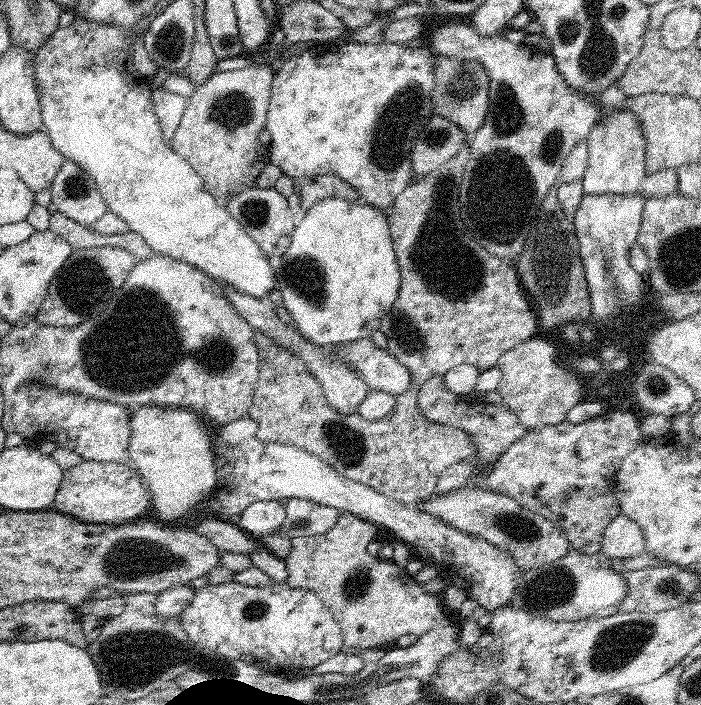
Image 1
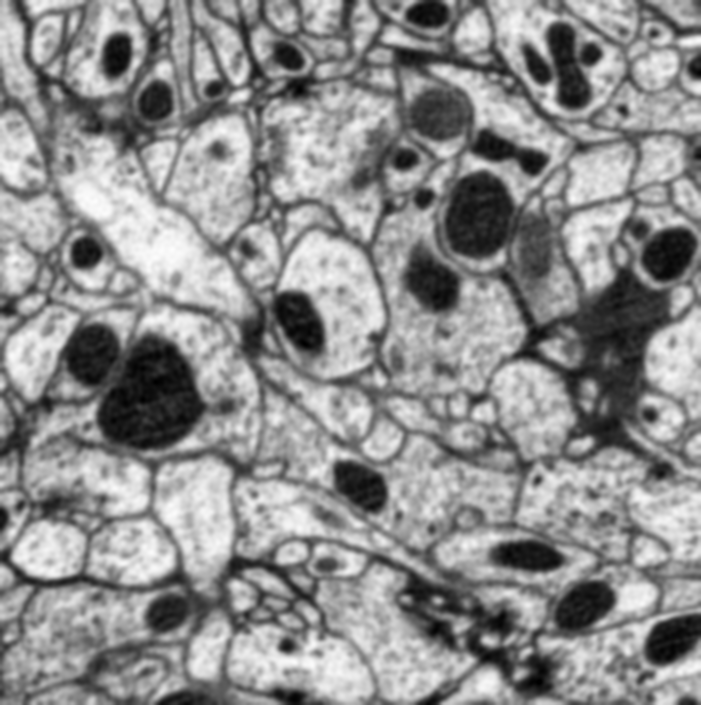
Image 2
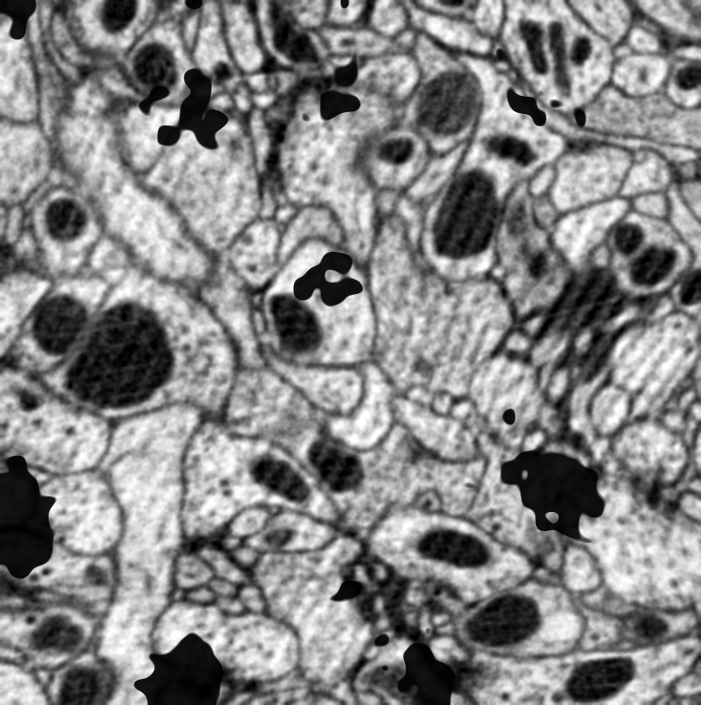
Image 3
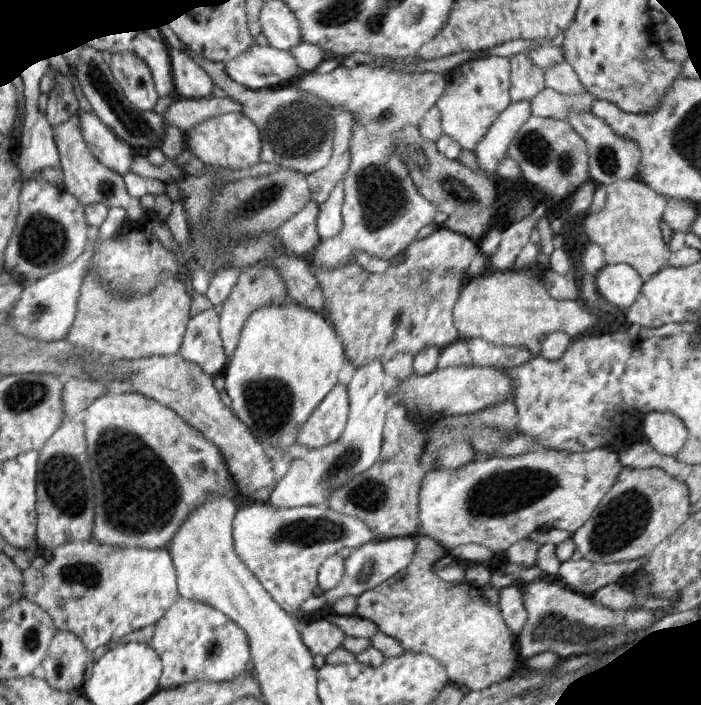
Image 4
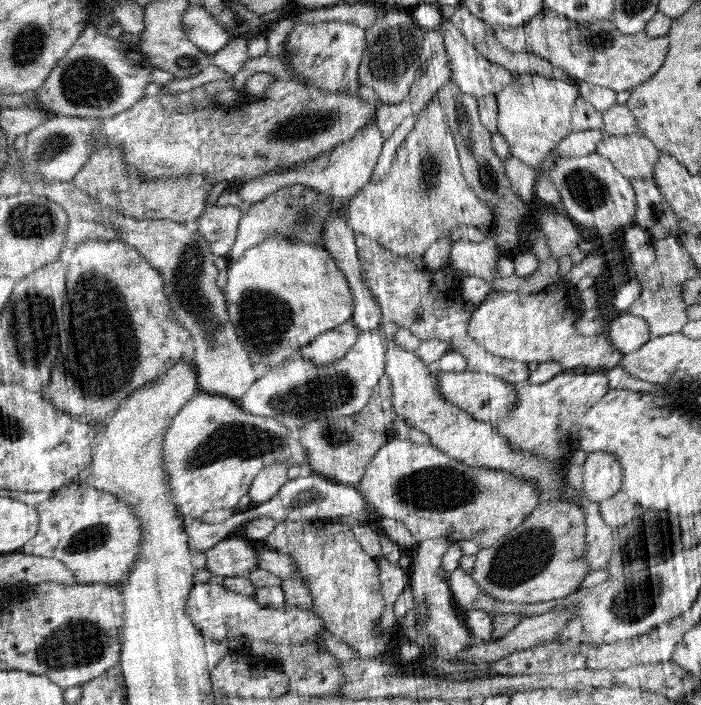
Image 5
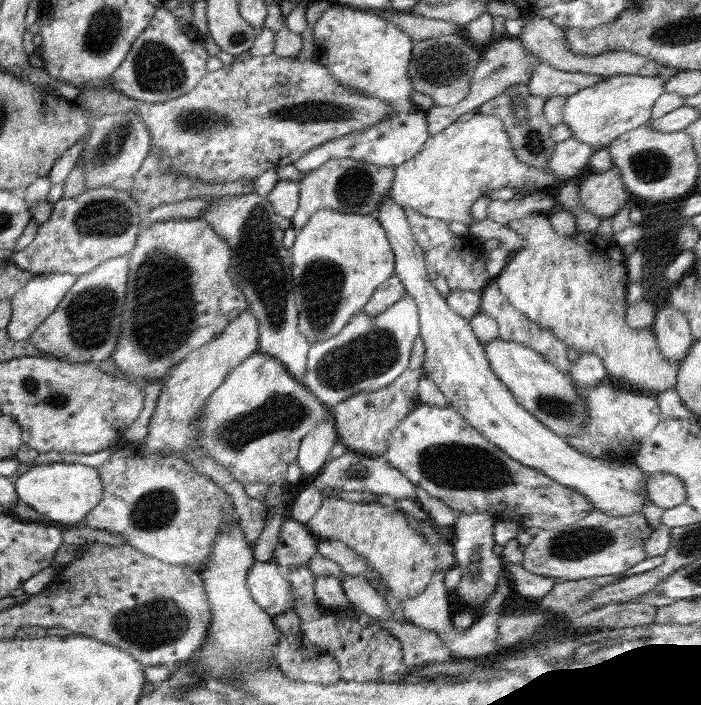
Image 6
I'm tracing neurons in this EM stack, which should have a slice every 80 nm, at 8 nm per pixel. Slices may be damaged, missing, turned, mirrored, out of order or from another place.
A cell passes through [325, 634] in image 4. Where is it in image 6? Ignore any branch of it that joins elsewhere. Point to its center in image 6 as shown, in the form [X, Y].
[297, 545]

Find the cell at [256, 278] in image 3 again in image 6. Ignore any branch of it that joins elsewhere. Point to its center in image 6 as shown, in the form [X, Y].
[285, 198]

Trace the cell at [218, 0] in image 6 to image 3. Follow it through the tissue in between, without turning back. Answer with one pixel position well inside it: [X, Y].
[211, 57]

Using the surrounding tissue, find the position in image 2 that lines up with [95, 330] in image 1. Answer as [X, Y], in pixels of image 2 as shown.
[105, 397]

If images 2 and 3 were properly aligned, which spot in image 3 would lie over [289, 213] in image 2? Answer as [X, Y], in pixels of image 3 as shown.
[290, 215]

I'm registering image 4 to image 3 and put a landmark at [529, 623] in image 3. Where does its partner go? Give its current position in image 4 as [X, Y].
[645, 510]

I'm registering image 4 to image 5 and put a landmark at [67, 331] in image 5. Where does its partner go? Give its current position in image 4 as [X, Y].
[102, 476]

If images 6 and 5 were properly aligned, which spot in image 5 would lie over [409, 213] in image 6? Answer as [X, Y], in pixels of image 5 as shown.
[368, 253]

